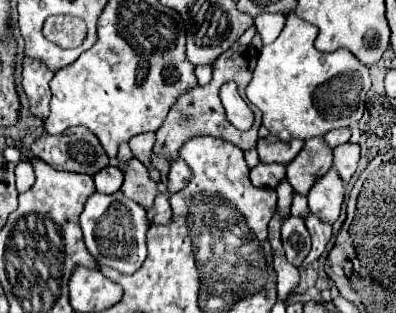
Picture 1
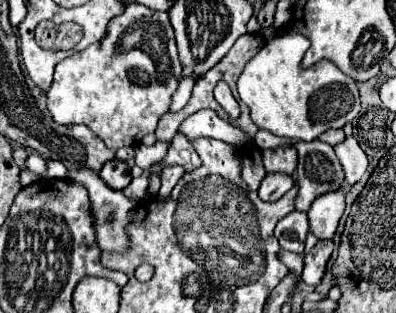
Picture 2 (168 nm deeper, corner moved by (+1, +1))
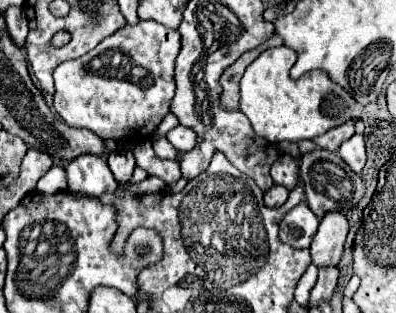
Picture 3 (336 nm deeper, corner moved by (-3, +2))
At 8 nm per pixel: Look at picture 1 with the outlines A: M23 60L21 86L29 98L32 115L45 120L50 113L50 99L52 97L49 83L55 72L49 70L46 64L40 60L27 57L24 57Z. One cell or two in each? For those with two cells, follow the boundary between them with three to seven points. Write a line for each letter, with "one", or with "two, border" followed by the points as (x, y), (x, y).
A: one

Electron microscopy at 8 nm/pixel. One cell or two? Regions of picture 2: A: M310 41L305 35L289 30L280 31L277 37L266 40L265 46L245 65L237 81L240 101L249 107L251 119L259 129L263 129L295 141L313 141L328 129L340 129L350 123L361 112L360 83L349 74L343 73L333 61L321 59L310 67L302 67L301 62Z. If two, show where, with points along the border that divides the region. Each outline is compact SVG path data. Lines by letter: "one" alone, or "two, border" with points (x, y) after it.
A: one

